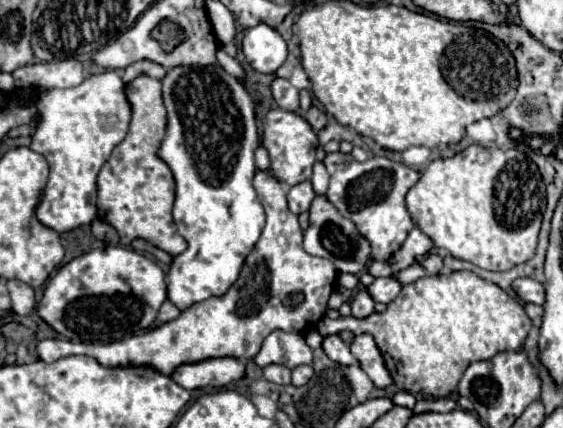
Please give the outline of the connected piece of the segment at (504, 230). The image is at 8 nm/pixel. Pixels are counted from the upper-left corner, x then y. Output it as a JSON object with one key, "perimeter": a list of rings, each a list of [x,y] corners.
{"perimeter":[[[470,145],[464,153],[448,159],[434,159],[406,195],[408,213],[436,247],[442,247],[452,257],[470,261],[488,271],[508,271],[520,263],[526,263],[534,255],[544,207],[546,187],[532,159],[518,149],[488,151],[478,145]]]}

